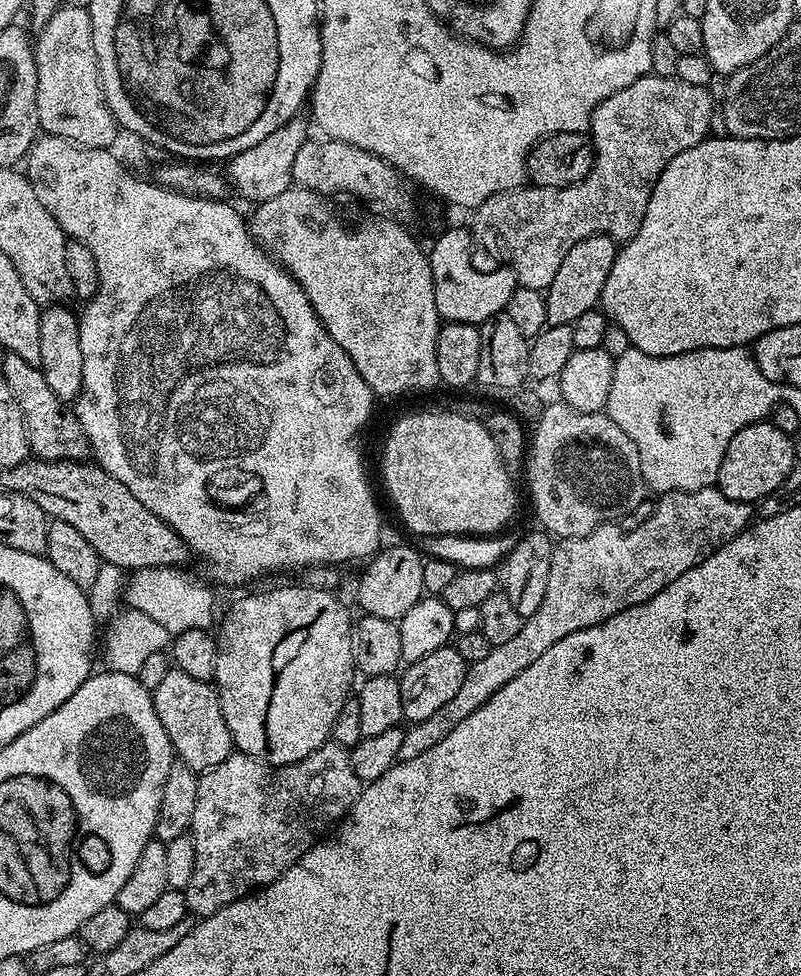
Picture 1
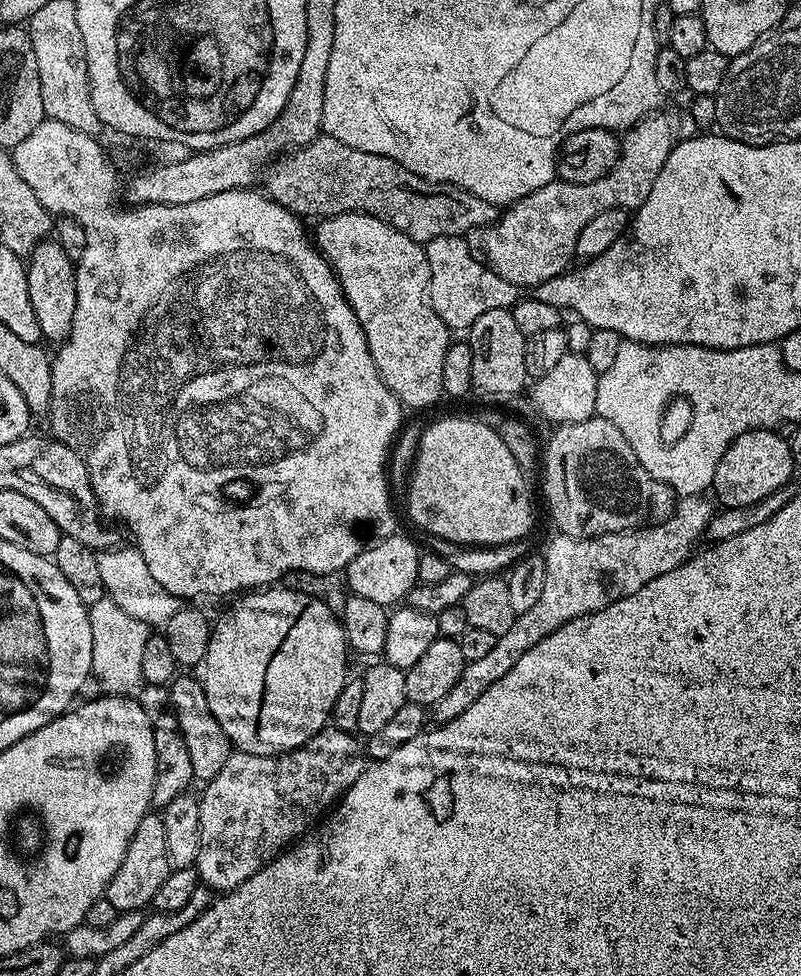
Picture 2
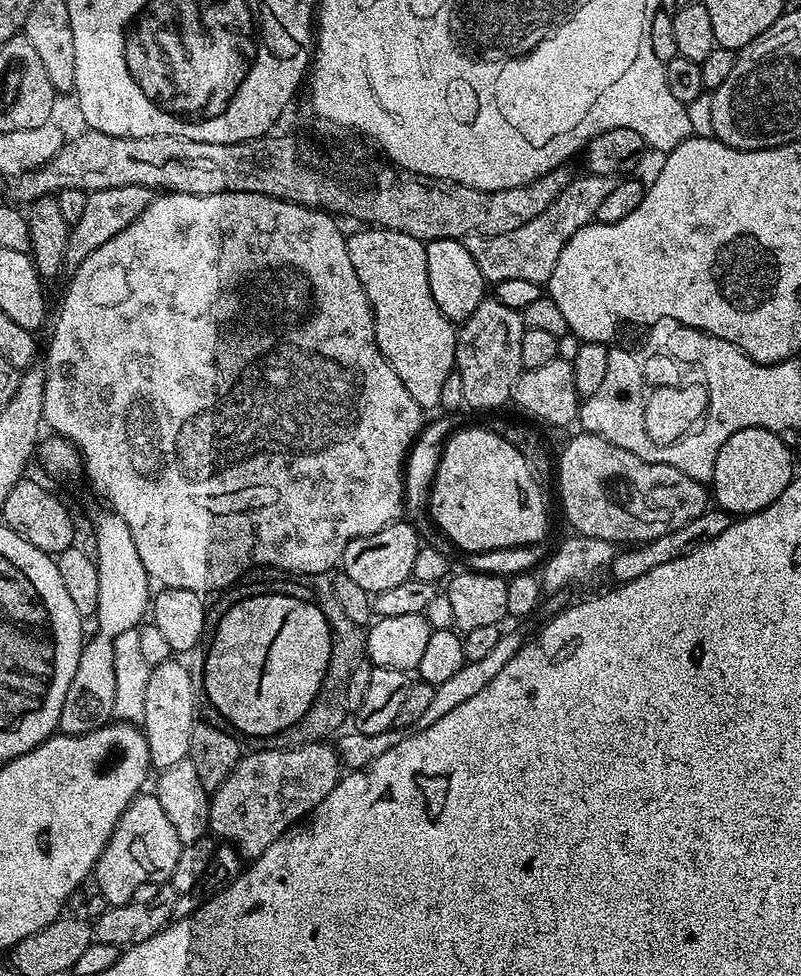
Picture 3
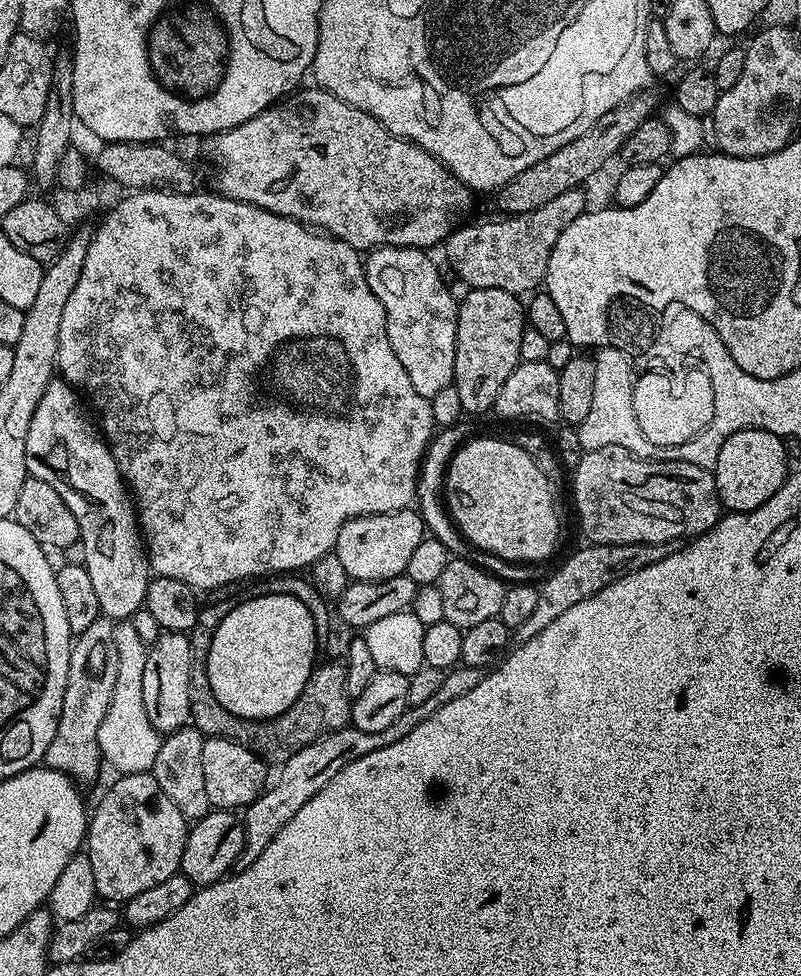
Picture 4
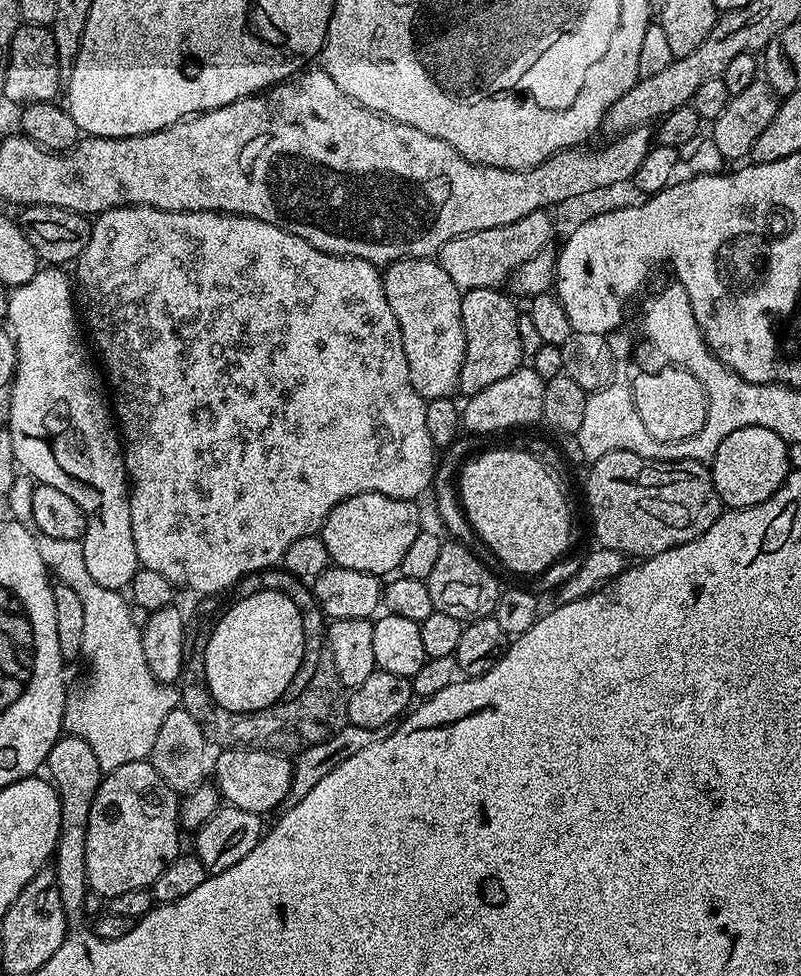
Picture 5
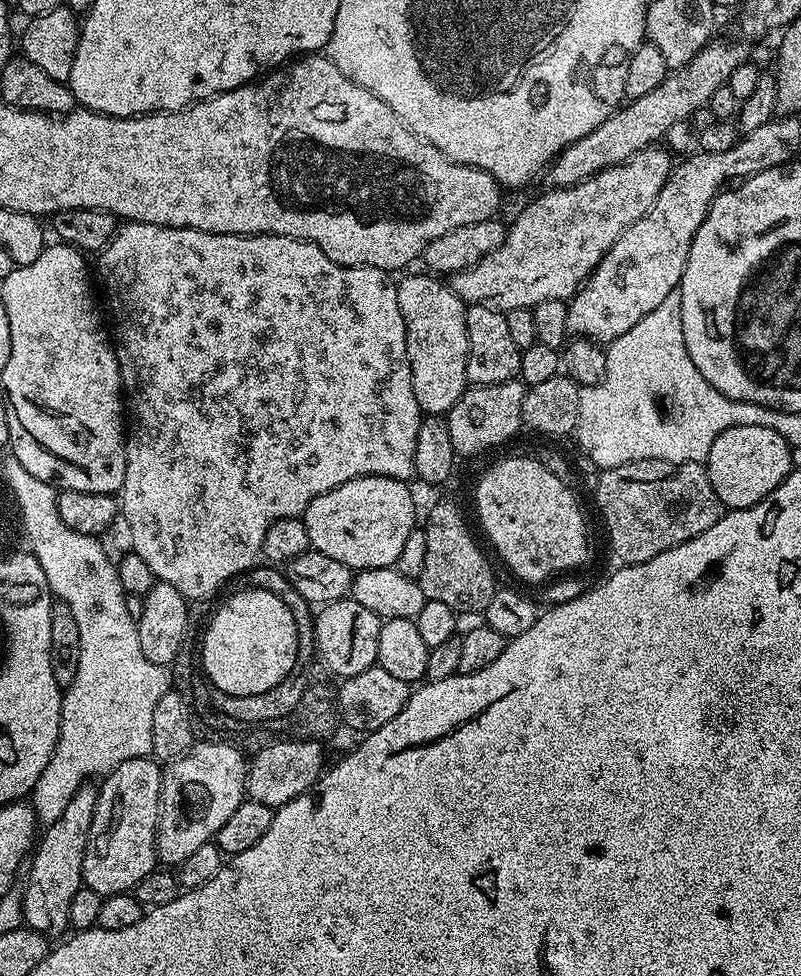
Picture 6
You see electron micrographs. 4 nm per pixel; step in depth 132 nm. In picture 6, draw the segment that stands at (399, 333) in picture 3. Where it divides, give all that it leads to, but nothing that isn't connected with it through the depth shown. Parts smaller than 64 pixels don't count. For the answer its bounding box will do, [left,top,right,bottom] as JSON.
[396,274,469,416]

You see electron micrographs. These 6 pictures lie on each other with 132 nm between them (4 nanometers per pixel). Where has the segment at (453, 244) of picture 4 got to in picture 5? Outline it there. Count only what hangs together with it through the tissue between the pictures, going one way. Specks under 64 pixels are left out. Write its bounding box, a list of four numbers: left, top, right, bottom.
[438,211,553,292]

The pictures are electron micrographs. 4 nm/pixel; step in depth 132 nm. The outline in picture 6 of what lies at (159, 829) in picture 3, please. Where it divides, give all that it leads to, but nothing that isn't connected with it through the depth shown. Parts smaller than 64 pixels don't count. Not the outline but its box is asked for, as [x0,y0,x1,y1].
[82,756,161,897]

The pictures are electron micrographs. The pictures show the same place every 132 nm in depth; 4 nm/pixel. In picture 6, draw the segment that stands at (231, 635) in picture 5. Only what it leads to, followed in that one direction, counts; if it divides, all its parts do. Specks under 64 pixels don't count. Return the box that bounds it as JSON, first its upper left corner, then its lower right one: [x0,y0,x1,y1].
[198,588,301,696]

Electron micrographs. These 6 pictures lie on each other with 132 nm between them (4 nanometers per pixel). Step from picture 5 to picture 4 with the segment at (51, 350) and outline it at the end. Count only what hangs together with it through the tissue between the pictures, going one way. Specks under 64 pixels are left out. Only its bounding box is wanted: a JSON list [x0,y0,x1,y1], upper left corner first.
[26,378,150,622]

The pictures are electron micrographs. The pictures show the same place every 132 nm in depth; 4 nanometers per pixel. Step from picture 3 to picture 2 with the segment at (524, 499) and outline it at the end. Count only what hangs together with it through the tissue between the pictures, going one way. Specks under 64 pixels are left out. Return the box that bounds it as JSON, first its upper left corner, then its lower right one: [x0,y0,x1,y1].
[406,416,536,546]

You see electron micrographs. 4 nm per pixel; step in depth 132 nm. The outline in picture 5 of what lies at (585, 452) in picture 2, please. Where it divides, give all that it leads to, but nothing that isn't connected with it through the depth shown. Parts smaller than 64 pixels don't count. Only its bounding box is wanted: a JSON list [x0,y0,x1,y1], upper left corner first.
[588,450,722,558]

